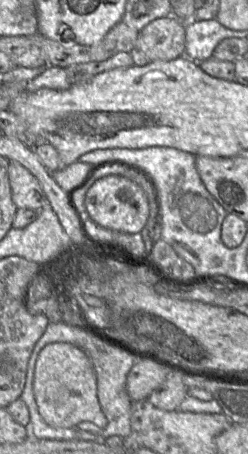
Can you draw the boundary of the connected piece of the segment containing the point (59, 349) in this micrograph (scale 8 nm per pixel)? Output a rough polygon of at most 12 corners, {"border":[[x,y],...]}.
{"border":[[73,344],[40,351],[33,393],[52,427],[107,425],[92,362]]}

